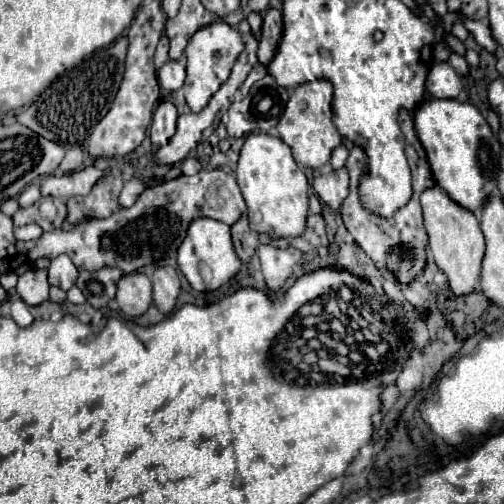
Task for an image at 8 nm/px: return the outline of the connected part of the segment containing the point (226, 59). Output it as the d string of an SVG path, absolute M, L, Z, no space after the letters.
M215 21L207 27L201 27L189 39L189 45L185 51L185 55L187 55L187 79L185 79L183 91L185 91L187 105L191 107L193 113L199 113L207 107L213 93L221 87L223 81L227 81L231 67L237 61L237 57L243 53L243 49L245 49L245 43L241 39L239 31L235 27L229 27L223 21Z

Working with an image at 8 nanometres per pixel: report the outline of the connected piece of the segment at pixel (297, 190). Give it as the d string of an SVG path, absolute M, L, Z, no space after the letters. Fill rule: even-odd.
M251 133L239 155L237 183L247 205L249 225L257 233L267 233L275 239L291 239L303 235L309 215L309 183L305 173L295 163L291 149L267 133Z

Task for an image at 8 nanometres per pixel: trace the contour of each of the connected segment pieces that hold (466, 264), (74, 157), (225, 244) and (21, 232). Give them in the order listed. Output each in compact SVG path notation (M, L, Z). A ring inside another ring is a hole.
M427 189L421 195L425 227L429 233L429 247L437 267L447 275L449 289L455 297L465 297L475 291L481 275L481 261L485 255L485 239L481 227L471 211L465 211L455 201L451 201L441 189Z
M71 147L71 149L67 149L59 169L63 173L69 173L69 171L77 171L81 165L83 165L83 153L81 153L81 149L79 147Z
M207 217L195 219L195 223L191 223L187 231L185 241L179 247L177 263L189 285L199 293L215 291L221 285L229 283L229 279L233 279L241 271L241 261L231 243L231 227Z
M35 225L15 229L15 237L21 241L35 241L39 235L41 235L41 227L35 227Z

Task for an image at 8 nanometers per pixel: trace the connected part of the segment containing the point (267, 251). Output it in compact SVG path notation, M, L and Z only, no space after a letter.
M271 245L259 247L257 255L261 259L265 283L271 291L279 291L285 285L285 281L293 273L295 263L299 263L301 259L301 253L297 249L275 249Z

